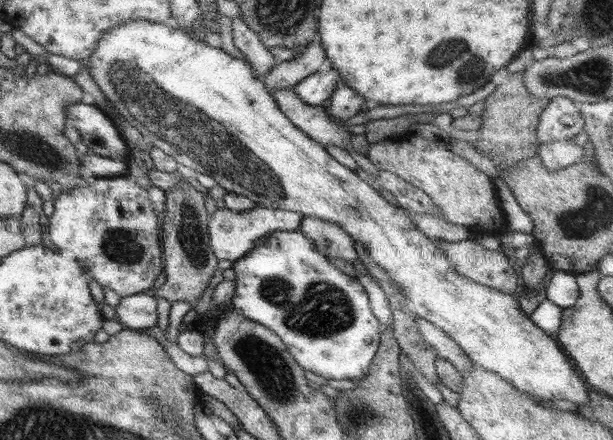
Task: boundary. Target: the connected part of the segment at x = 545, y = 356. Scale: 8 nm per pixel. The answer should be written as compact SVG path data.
M137 19L130 20L123 24L116 24L115 26L116 27L112 27L112 31L108 31L106 35L102 35L102 39L100 39L98 45L96 45L96 50L89 55L89 73L98 84L102 93L104 93L105 99L109 99L109 101L113 103L115 109L117 109L117 112L120 113L128 123L136 127L143 135L143 138L152 146L171 155L180 164L181 169L189 173L197 172L211 176L218 185L224 187L228 192L245 195L254 201L257 206L300 212L305 216L319 217L320 219L324 219L324 221L337 223L346 233L349 233L354 240L365 245L369 256L388 272L389 278L408 298L408 307L416 313L417 317L426 319L426 321L429 321L432 325L442 329L446 335L455 339L456 343L460 345L464 353L467 353L467 356L475 365L483 367L486 371L498 374L504 381L508 381L510 386L513 386L520 392L530 394L530 396L534 396L534 398L540 398L546 402L548 399L551 399L557 403L562 400L571 401L578 407L582 406L582 404L588 404L587 383L583 380L579 371L565 354L565 351L560 347L555 337L548 335L542 328L539 328L529 316L522 311L522 308L519 306L519 300L516 300L512 294L502 293L497 289L480 285L471 279L458 275L457 271L453 269L451 263L441 252L441 249L436 247L435 239L424 235L413 224L413 221L407 214L408 211L394 204L390 204L387 200L382 198L379 191L376 191L373 187L370 187L368 183L360 179L355 171L352 171L348 166L334 159L322 144L319 144L309 135L306 135L306 133L299 127L296 127L284 113L280 111L271 91L265 86L263 77L257 78L254 76L251 65L246 60L234 58L220 48L211 47L207 43L202 43L202 41L196 41L196 39L192 39L186 31L174 29L174 27L168 24L156 23L148 21L147 19Z

